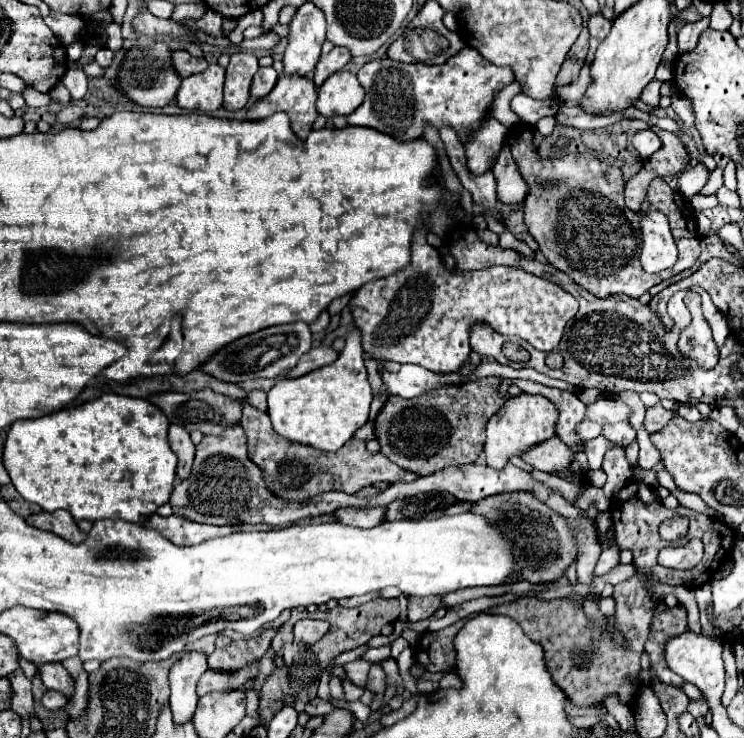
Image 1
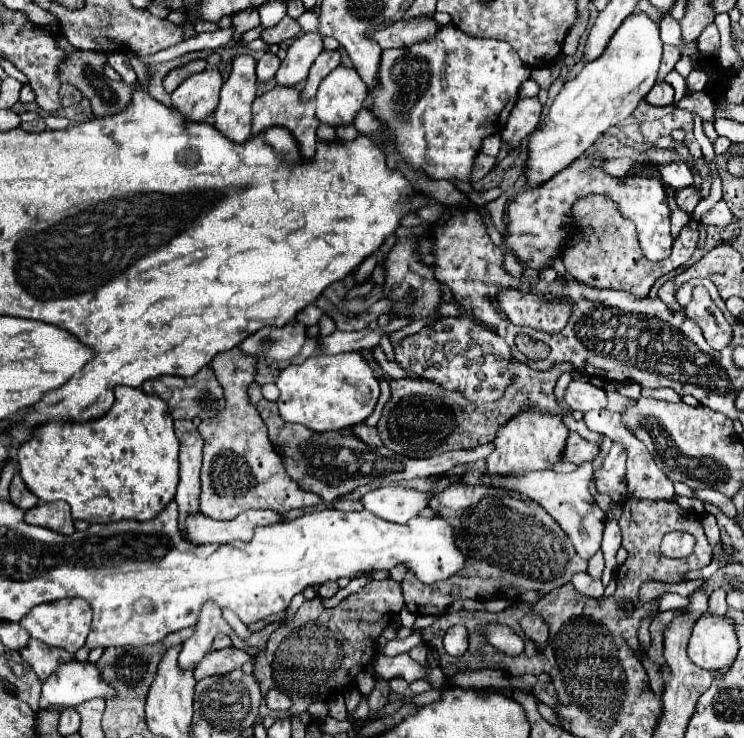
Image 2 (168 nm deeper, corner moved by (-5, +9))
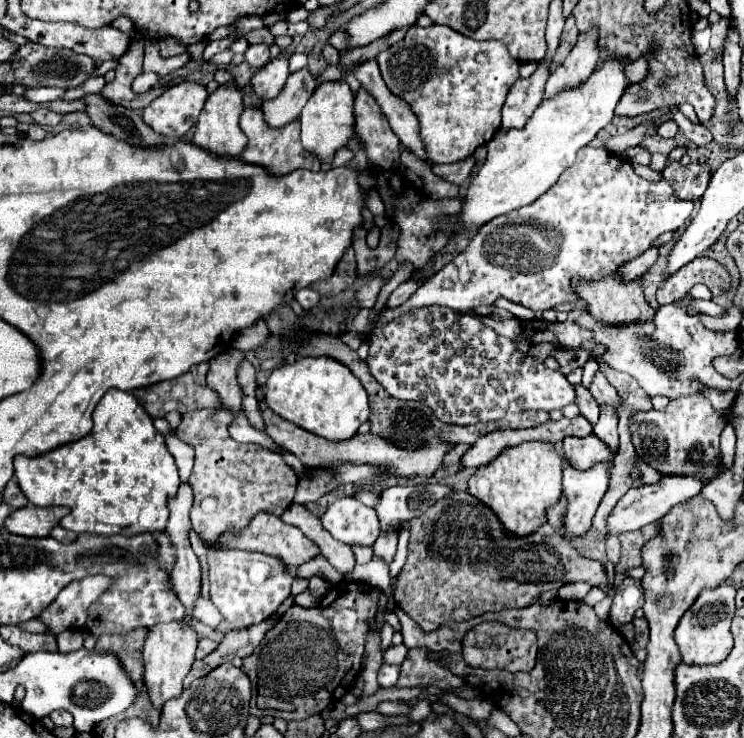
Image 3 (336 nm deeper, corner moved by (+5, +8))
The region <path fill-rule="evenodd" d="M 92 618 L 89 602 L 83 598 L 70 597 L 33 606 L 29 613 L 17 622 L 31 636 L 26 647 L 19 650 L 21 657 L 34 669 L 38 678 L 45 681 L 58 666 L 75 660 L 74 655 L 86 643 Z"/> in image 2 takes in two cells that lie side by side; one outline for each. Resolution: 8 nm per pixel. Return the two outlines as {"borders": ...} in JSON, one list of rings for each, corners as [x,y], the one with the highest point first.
{"borders":[[[[70,597],[33,606],[17,624],[24,627],[31,638],[44,642],[47,646],[62,648],[70,655],[75,655],[86,643],[92,618],[93,613],[89,602],[83,598]]],[[[31,637],[26,647],[20,649],[19,653],[42,681],[45,681],[58,666],[75,660],[75,656],[70,655],[68,651],[47,646],[44,642],[39,642],[39,640]]]]}

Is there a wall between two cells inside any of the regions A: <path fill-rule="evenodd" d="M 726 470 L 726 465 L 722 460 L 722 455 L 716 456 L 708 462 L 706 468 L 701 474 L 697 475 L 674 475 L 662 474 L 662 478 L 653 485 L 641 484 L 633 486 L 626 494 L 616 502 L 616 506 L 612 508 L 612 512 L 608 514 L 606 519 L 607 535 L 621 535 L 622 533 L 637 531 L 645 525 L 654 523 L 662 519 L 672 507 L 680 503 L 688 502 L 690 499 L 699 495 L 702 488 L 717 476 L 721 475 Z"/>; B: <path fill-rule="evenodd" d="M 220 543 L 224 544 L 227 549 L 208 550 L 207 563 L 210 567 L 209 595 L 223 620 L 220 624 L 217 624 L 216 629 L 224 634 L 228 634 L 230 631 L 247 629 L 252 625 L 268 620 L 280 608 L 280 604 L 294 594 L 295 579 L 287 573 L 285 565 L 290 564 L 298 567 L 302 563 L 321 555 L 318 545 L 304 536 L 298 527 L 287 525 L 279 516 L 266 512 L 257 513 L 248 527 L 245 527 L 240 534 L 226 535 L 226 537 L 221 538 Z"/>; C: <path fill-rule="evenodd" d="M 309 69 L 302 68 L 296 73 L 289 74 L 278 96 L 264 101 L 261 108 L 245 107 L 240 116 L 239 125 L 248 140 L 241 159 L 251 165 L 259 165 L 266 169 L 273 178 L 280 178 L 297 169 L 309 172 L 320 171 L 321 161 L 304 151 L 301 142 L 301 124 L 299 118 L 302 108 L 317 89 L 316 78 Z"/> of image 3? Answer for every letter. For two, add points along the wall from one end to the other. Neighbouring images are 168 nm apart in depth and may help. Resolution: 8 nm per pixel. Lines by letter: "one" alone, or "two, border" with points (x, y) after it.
A: one
B: two, border (227, 548), (263, 552), (277, 556), (285, 564)
C: two, border (261, 108), (263, 120), (272, 127), (283, 126), (293, 120), (298, 120)

